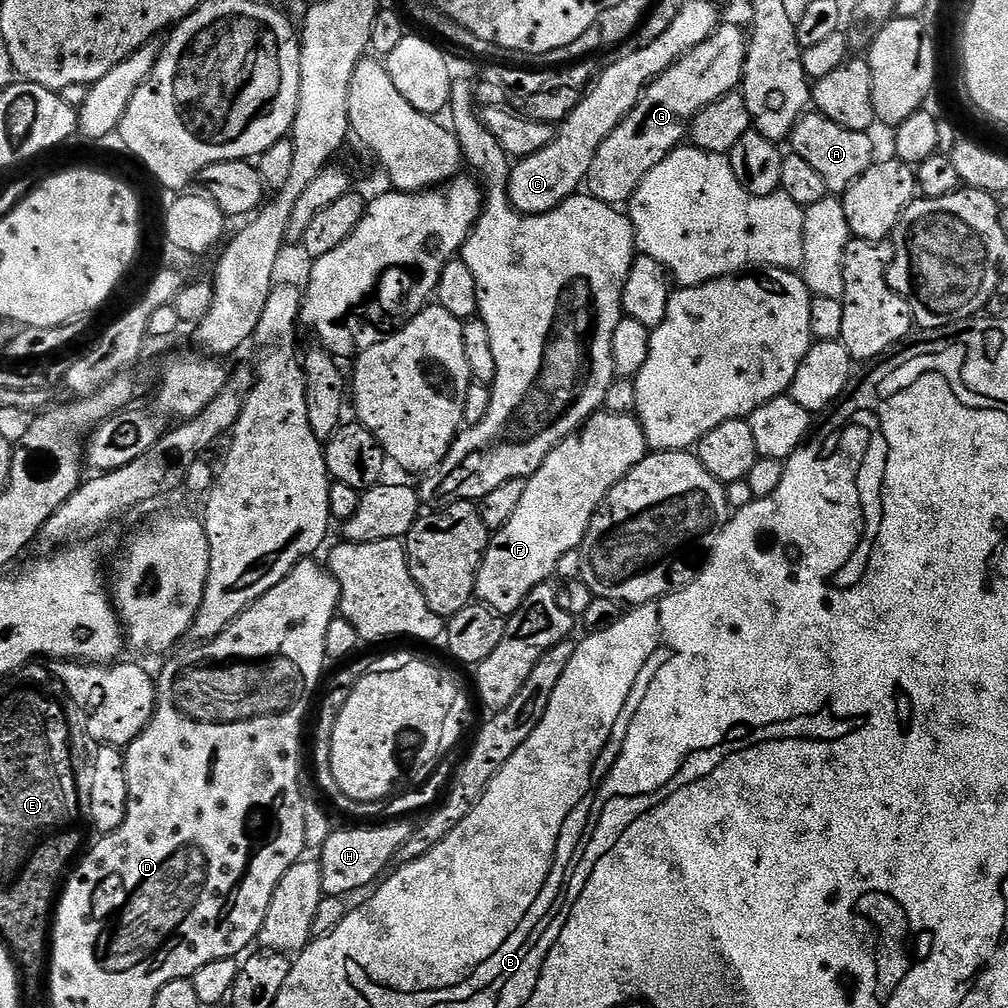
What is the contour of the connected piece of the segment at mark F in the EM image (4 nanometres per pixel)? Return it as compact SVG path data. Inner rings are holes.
M607 410L593 412L557 448L550 450L550 454L544 459L542 466L538 466L533 476L527 477L526 494L522 494L518 510L514 510L510 522L506 522L506 526L502 526L502 530L488 541L488 549L484 551L482 566L478 570L475 599L505 618L517 612L522 601L537 586L553 579L558 558L562 558L562 554L579 549L594 514L608 497L609 490L619 480L626 478L626 474L630 474L634 466L642 463L649 452L644 431L635 415L623 416Z

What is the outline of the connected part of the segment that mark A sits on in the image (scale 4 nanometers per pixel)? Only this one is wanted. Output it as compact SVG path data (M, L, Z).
M809 110L794 126L790 145L792 144L791 151L795 155L806 158L806 162L818 170L829 193L843 194L851 184L858 182L858 178L862 178L862 174L866 174L866 170L870 170L877 159L876 144L870 137L868 132L846 130L838 126L838 122L830 122L830 118L820 112Z

